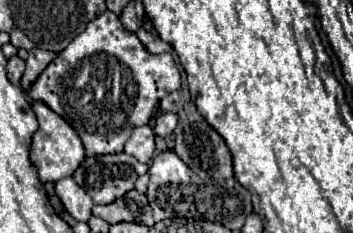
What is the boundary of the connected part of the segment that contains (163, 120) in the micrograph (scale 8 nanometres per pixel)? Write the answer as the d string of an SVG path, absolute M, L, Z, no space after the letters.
M161 113L161 115L155 119L153 131L155 131L155 135L159 135L159 137L167 137L167 135L173 133L175 125L177 125L177 115L175 115L175 113Z

